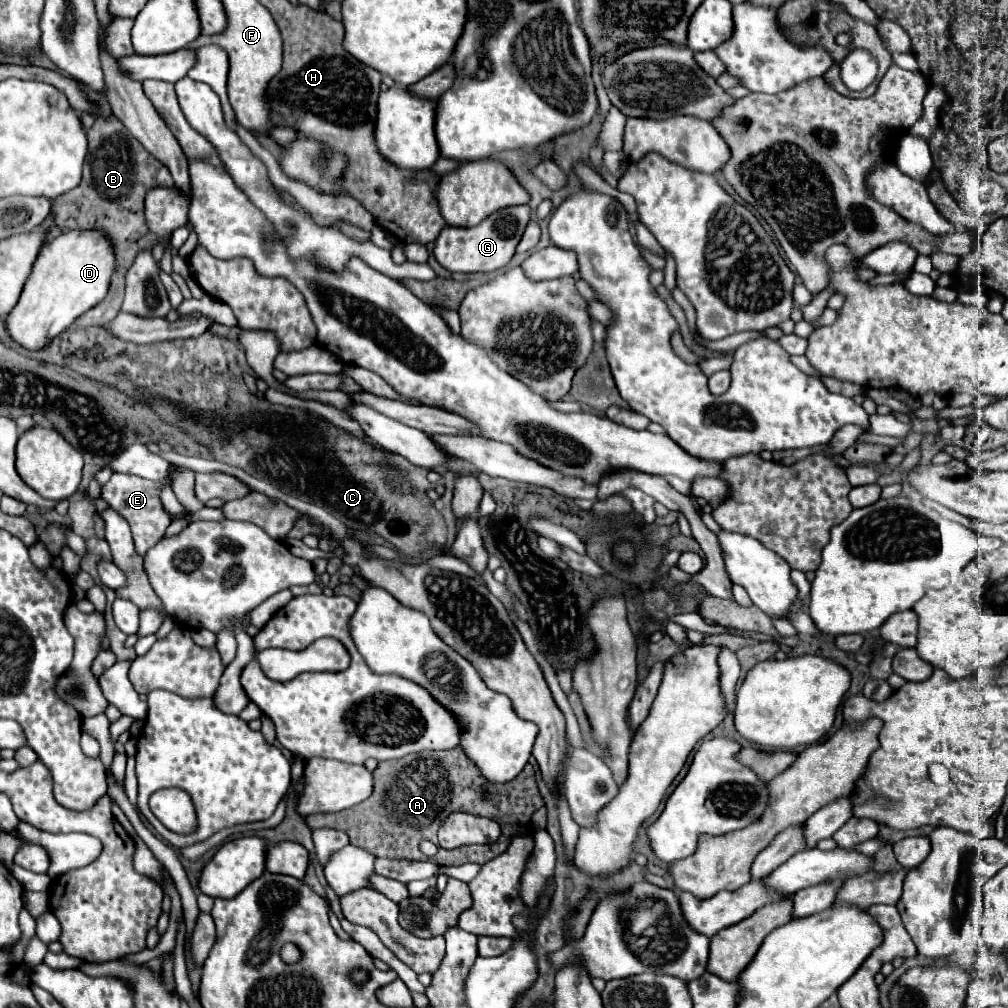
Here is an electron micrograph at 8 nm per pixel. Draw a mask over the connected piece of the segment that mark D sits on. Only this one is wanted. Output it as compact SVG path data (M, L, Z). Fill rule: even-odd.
M102 229L60 233L42 247L20 301L8 313L8 335L26 349L42 349L56 335L66 331L82 313L96 307L106 297L114 271L116 261L108 233Z

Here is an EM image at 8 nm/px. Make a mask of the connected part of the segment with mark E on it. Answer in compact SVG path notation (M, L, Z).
M120 473L112 475L110 481L102 487L102 499L128 521L128 525L132 529L136 549L138 549L140 555L144 555L158 539L162 539L164 533L166 533L166 527L170 525L170 517L164 511L162 503L160 503L160 497L158 497L160 489L162 489L160 483L154 483L154 481L148 481L148 479L142 479L142 477L120 475Z

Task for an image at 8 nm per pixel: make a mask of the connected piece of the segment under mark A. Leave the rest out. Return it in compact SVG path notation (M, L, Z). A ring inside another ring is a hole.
M454 747L448 751L420 751L410 753L402 759L382 761L374 771L374 793L352 809L344 809L340 813L320 813L306 817L310 829L318 827L332 827L346 831L350 843L356 847L366 849L374 857L388 857L388 859L410 859L410 861L428 861L426 855L420 853L418 843L422 839L438 841L436 833L442 821L454 811L466 811L472 815L484 815L496 819L502 827L502 835L492 845L468 845L460 849L438 849L432 857L436 865L464 865L464 863L478 863L484 865L486 861L502 855L512 841L512 835L524 831L524 817L526 817L526 833L530 833L530 817L536 809L544 805L536 781L532 765L526 765L520 777L512 779L504 785L492 785L480 777L480 771L468 757L464 757L464 749Z

